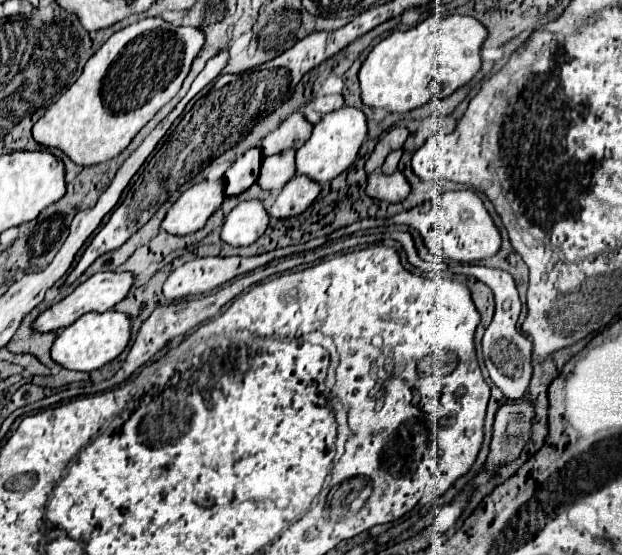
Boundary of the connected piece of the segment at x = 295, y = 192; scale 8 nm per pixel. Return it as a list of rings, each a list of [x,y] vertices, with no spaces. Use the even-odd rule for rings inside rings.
[[[294,176],[290,182],[284,184],[284,188],[278,192],[272,206],[266,208],[266,212],[272,218],[290,218],[302,214],[314,198],[320,194],[320,184],[314,184],[306,176]]]

